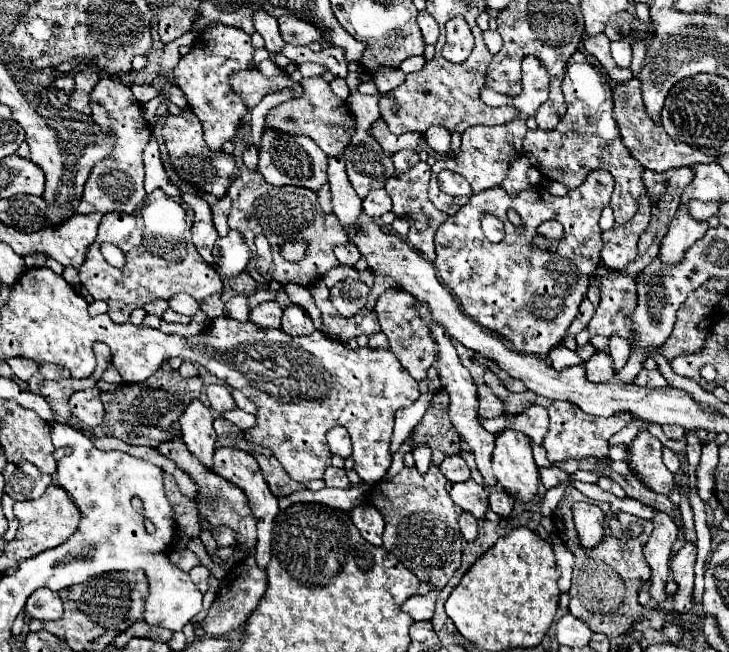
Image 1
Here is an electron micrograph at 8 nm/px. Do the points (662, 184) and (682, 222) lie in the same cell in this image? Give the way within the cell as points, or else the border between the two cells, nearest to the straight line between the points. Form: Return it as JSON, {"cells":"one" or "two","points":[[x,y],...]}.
{"cells":"two","points":[[660,255],[661,242],[663,241],[663,238],[667,235],[671,220],[673,219],[675,212],[679,209],[680,206]]}

